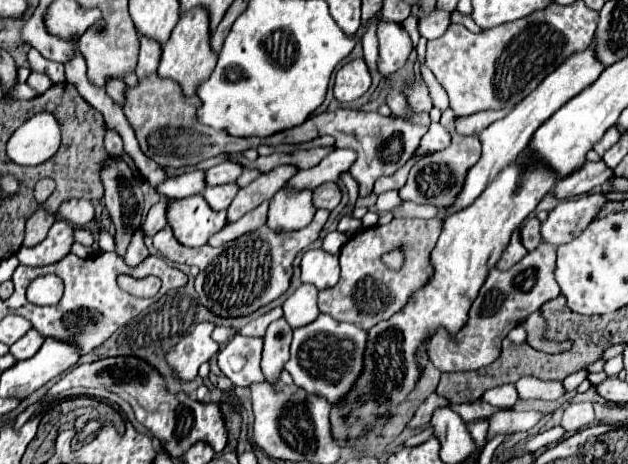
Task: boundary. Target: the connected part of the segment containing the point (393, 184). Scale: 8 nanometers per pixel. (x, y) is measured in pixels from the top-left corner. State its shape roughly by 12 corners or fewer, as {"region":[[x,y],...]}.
{"region":[[411,158],[395,174],[379,178],[373,192],[379,196],[387,190],[403,188],[407,168],[415,164]]}

